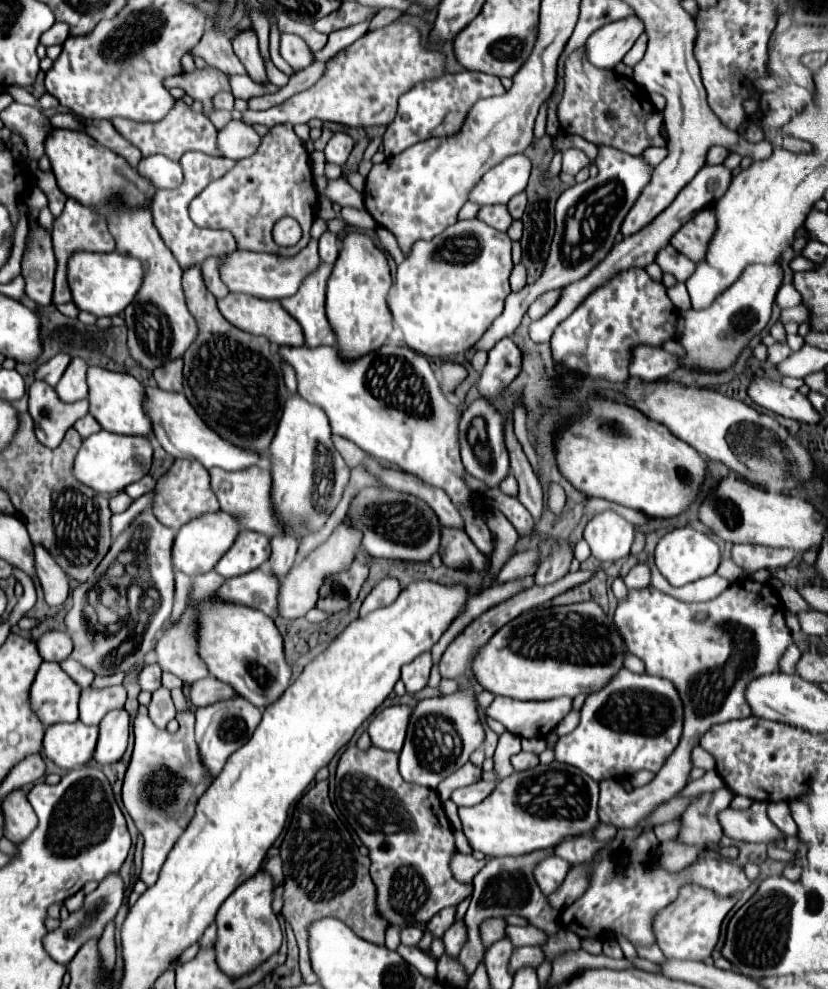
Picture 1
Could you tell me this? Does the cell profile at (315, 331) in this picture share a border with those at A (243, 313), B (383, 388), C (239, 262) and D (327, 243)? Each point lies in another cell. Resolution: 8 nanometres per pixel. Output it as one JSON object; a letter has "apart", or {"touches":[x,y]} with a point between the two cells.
{"A":{"touches":[294,319]},"B":{"touches":[320,345]},"C":{"touches":[301,281]},"D":{"touches":[325,262]}}

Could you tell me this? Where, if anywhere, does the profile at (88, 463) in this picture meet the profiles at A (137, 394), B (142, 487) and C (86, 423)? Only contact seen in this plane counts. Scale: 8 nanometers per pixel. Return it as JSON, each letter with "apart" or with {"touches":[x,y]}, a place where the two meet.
{"A":{"touches":[126,434]},"B":{"touches":[134,481]},"C":{"touches":[92,433]}}

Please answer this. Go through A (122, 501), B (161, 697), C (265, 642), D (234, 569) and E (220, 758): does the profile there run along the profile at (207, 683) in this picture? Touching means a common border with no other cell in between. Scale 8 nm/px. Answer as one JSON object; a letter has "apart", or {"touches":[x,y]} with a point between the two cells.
{"A":"apart","B":"apart","C":{"touches":[225,683]},"D":"apart","E":{"touches":[215,702]}}

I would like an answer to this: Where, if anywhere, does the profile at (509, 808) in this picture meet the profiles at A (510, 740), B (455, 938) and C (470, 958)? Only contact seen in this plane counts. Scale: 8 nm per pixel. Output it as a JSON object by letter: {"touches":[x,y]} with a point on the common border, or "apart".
{"A":{"touches":[506,776]},"B":"apart","C":{"touches":[522,854]}}

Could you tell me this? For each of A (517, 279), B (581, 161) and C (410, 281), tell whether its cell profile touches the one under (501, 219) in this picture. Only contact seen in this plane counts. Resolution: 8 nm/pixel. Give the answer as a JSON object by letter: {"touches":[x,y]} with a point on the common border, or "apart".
{"A":"apart","B":"apart","C":{"touches":[490,225]}}

